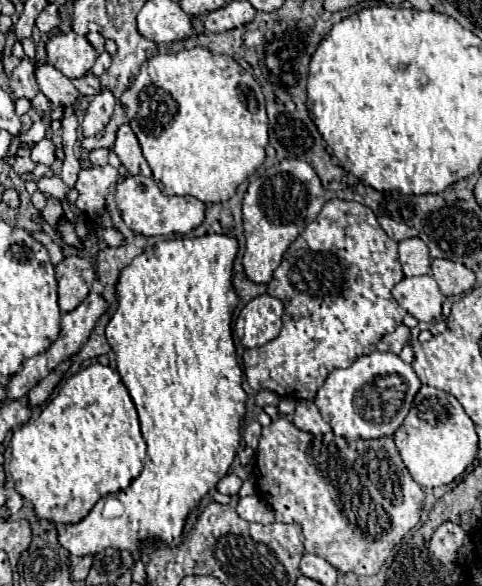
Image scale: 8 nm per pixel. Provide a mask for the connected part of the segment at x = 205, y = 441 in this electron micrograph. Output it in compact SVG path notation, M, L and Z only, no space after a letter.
M224 234L162 240L146 248L122 270L116 286L118 310L106 326L106 338L116 354L118 374L136 404L142 436L148 444L148 458L140 476L128 488L114 494L126 508L120 518L102 518L102 508L112 498L104 496L82 522L60 528L60 546L72 556L94 556L104 548L128 550L132 556L138 556L138 544L148 538L170 544L182 534L188 514L228 474L240 446L240 426L248 398L242 390L242 370L232 342L232 312L238 304L232 288L236 252L238 242Z

